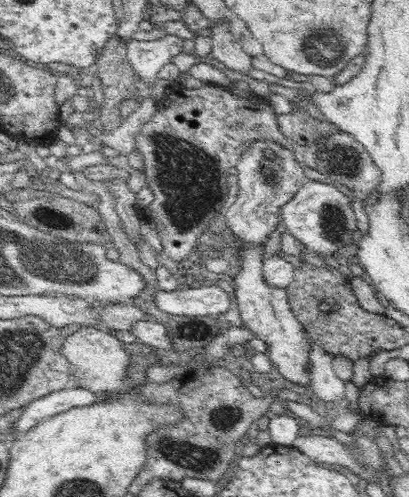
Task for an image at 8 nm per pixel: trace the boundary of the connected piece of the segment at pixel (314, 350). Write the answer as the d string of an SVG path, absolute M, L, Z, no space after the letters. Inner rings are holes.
M310 341L309 363L313 366L313 375L308 386L324 402L340 402L346 398L345 381L338 379L332 364L334 356L320 345Z

